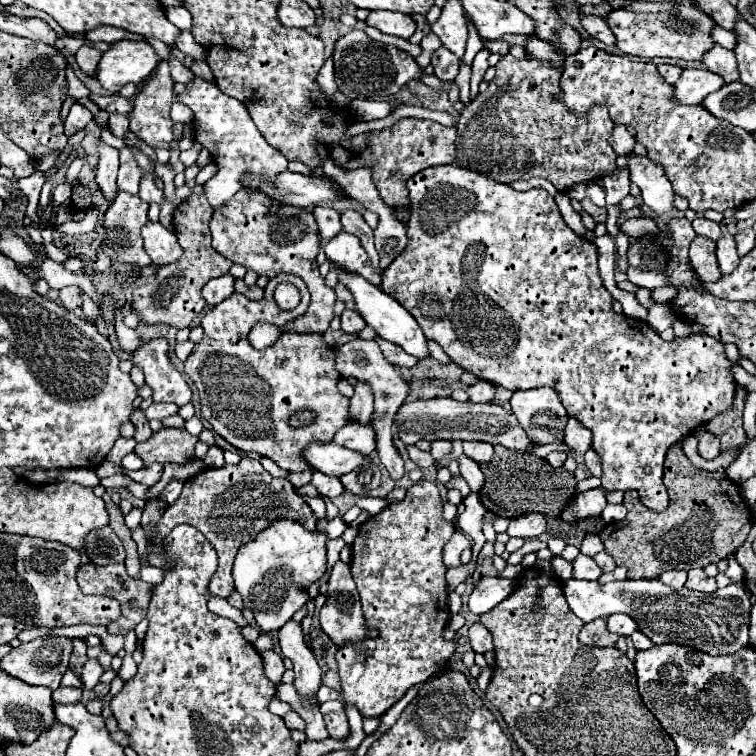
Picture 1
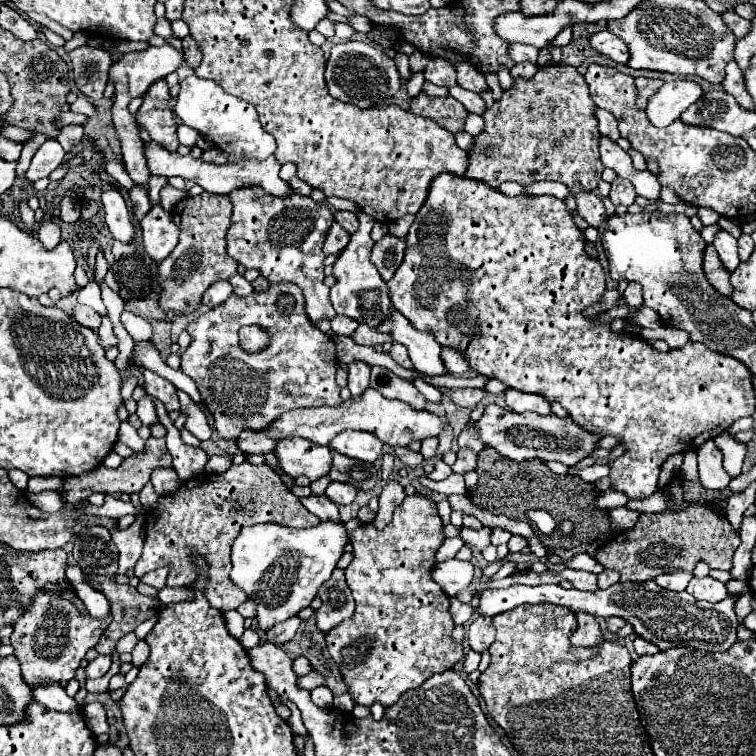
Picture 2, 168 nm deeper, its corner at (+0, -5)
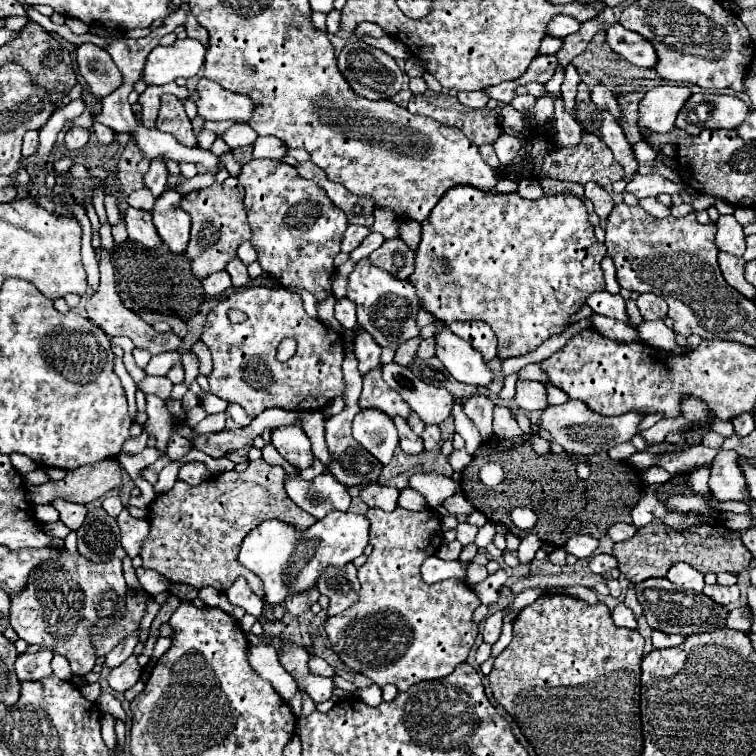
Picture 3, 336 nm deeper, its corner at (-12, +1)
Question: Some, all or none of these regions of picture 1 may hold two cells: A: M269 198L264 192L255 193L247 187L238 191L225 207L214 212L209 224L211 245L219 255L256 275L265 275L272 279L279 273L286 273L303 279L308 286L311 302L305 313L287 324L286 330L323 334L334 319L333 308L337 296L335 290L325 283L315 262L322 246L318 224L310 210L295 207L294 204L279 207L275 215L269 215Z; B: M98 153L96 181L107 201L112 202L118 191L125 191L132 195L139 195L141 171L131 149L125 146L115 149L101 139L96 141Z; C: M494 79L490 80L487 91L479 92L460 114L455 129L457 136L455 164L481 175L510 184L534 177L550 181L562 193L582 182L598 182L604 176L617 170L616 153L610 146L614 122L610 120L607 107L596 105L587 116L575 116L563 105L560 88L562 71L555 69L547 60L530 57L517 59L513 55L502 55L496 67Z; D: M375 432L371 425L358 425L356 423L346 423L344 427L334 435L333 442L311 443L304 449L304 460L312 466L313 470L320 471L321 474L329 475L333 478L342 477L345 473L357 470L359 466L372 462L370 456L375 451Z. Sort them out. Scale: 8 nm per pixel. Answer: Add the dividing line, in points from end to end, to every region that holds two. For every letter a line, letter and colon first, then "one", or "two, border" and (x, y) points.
A: one
B: two, border (119, 150), (119, 167), (116, 174), (116, 187), (118, 190)
C: one
D: two, border (333, 442), (351, 449), (369, 455)

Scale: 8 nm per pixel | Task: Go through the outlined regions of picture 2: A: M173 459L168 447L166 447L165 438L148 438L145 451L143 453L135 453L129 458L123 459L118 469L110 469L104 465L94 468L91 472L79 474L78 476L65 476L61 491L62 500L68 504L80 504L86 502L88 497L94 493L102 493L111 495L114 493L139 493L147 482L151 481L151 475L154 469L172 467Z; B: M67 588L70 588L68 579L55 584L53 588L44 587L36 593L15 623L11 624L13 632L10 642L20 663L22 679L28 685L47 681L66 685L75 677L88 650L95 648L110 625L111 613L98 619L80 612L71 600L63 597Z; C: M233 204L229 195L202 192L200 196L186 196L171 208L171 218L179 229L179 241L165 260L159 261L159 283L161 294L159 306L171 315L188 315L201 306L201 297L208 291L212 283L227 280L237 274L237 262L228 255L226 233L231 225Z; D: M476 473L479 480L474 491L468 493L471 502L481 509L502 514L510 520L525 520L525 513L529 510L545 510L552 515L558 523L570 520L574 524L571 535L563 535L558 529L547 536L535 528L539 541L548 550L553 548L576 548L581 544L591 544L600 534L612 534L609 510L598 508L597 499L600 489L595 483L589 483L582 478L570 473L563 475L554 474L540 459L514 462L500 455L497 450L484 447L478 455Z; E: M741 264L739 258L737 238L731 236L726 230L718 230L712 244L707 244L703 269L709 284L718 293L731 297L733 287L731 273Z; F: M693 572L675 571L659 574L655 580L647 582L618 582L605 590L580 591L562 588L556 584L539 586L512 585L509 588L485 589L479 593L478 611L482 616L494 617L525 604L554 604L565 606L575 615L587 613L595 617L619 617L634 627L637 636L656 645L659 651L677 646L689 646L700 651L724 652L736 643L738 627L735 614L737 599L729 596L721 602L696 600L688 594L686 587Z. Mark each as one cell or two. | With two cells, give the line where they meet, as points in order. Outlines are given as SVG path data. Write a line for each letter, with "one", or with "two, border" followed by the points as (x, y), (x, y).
A: one
B: one
C: one
D: one
E: two, border (712, 244), (719, 260), (731, 272)
F: two, border (654, 581), (666, 589), (684, 591)

